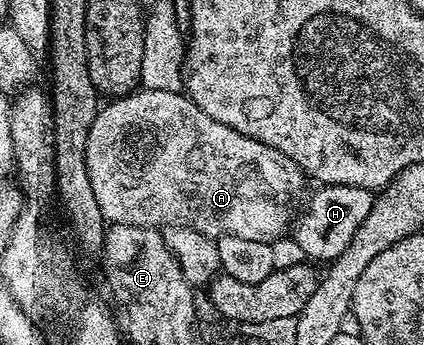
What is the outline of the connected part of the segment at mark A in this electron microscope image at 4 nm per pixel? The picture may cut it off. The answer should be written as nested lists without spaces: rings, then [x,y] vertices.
[[[132,92],[124,94],[108,101],[111,103],[108,106],[106,103],[100,109],[99,115],[93,120],[93,128],[89,128],[89,140],[85,140],[85,168],[89,168],[89,184],[93,184],[93,196],[97,196],[97,208],[101,208],[104,223],[116,222],[117,225],[128,226],[128,228],[137,226],[148,228],[191,227],[214,240],[228,234],[229,236],[241,236],[241,240],[255,240],[268,244],[278,243],[283,238],[281,237],[282,234],[286,230],[288,233],[292,229],[293,219],[297,214],[295,201],[302,196],[303,182],[305,183],[302,168],[293,160],[289,160],[289,156],[285,156],[285,152],[281,152],[269,144],[261,144],[261,140],[253,140],[249,136],[245,136],[235,127],[227,125],[226,122],[213,120],[208,114],[201,112],[199,106],[192,105],[190,101],[183,100],[183,103],[180,104],[179,122],[167,122],[167,109],[170,108],[171,102],[179,101],[180,98],[180,92]]]

